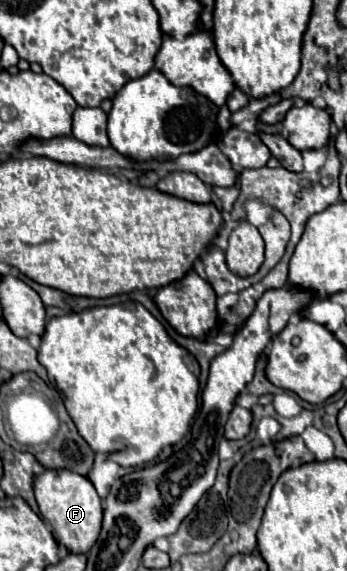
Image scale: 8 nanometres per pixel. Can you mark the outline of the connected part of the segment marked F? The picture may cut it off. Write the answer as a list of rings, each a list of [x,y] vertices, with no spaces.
[[[46,470],[34,482],[36,502],[40,506],[42,518],[52,526],[58,544],[66,546],[72,554],[86,554],[98,540],[102,528],[102,506],[92,482],[70,470]]]

